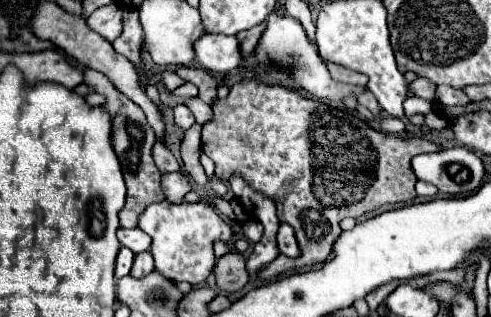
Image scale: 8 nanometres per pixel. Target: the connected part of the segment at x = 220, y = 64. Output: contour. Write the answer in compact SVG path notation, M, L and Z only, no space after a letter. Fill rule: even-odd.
M205 33L193 45L195 61L209 73L225 73L241 63L239 43L235 37Z

